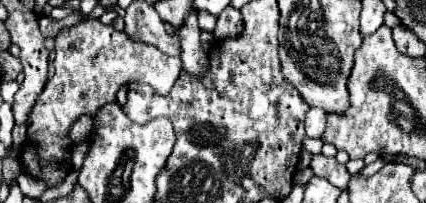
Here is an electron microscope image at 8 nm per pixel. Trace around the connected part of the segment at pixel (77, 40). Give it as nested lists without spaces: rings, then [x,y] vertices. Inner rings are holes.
[[[86,18],[72,28],[62,28],[56,36],[54,52],[56,72],[30,112],[28,136],[22,144],[22,158],[28,174],[46,180],[50,186],[62,182],[70,172],[70,168],[66,168],[72,166],[72,140],[68,138],[68,130],[78,116],[92,116],[102,104],[116,102],[116,92],[130,82],[150,84],[160,94],[170,92],[182,70],[180,58],[172,58],[152,48],[152,44],[140,44],[126,36],[124,30],[120,32],[114,26],[106,26],[98,18]]]

